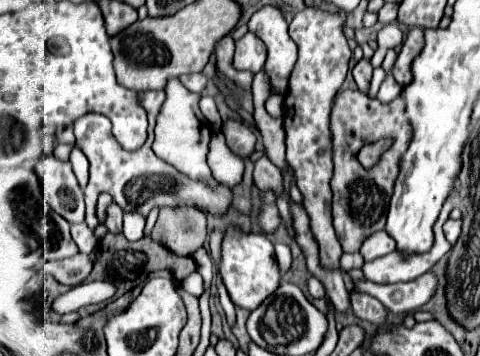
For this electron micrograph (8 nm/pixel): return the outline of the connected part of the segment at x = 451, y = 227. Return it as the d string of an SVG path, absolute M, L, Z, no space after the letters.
M448 219L446 225L444 225L444 233L446 233L446 239L456 245L456 239L460 237L460 231L462 231L462 219Z

